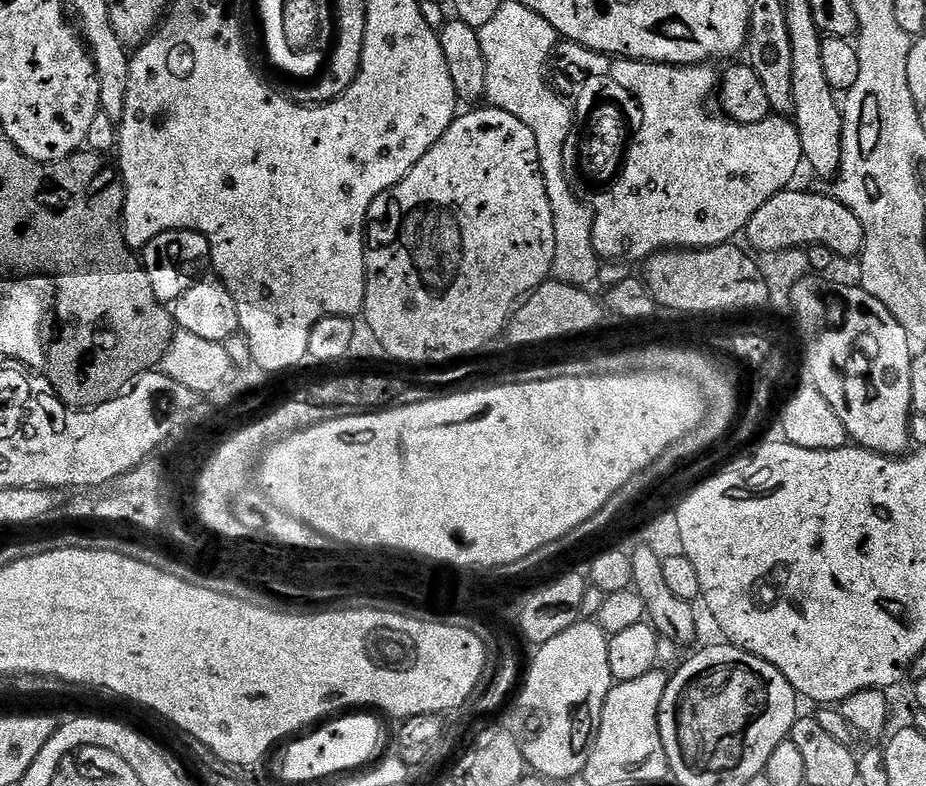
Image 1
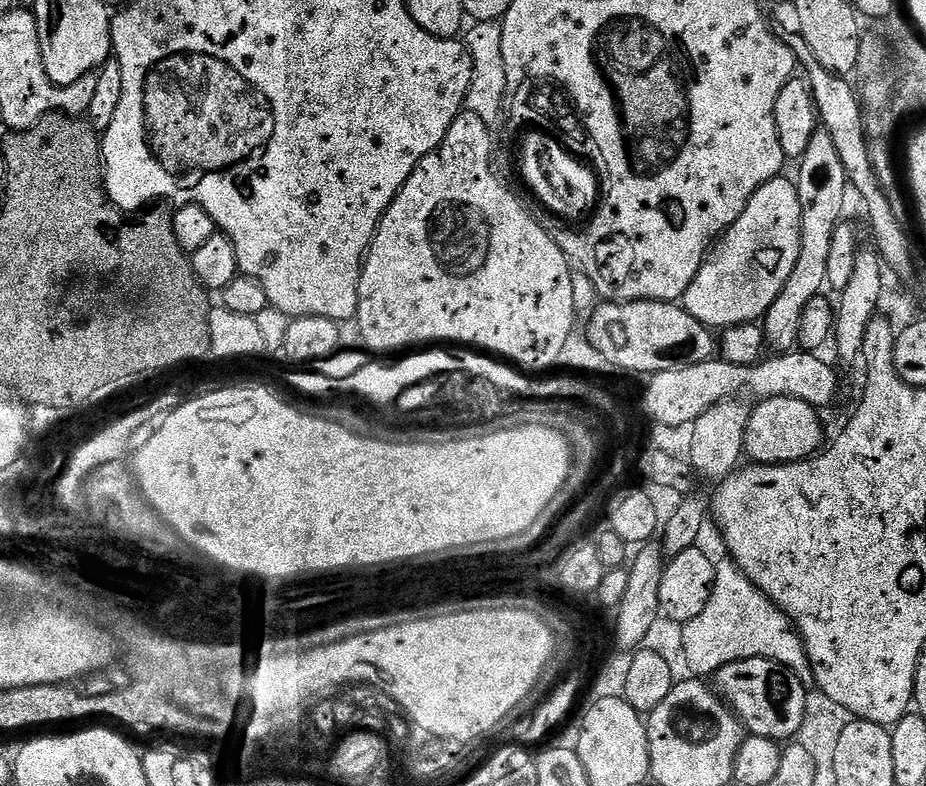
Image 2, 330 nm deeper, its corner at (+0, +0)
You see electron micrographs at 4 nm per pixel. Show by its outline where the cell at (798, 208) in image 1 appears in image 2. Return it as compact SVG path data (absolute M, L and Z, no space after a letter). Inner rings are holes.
M777 178L766 182L750 198L746 210L734 221L718 243L709 251L704 265L698 270L694 282L685 290L682 306L698 322L713 330L733 328L739 324L751 324L763 318L770 306L782 293L783 286L791 276L798 262L800 250L800 227L802 206L799 204L799 190L790 179Z

